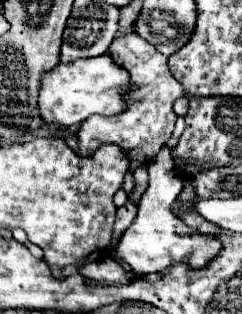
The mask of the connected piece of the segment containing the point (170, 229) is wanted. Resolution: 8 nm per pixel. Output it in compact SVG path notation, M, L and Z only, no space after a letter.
M166 145L152 159L152 163L148 163L148 175L150 175L148 189L140 199L138 215L116 243L116 249L114 249L116 259L122 259L124 263L128 263L136 271L136 275L162 271L164 267L170 267L172 263L178 263L184 259L188 259L192 267L204 267L204 263L208 263L208 259L216 257L216 253L220 251L220 241L186 227L176 215L172 215L170 207L178 197L178 193L182 191L182 179L172 163L170 149Z

